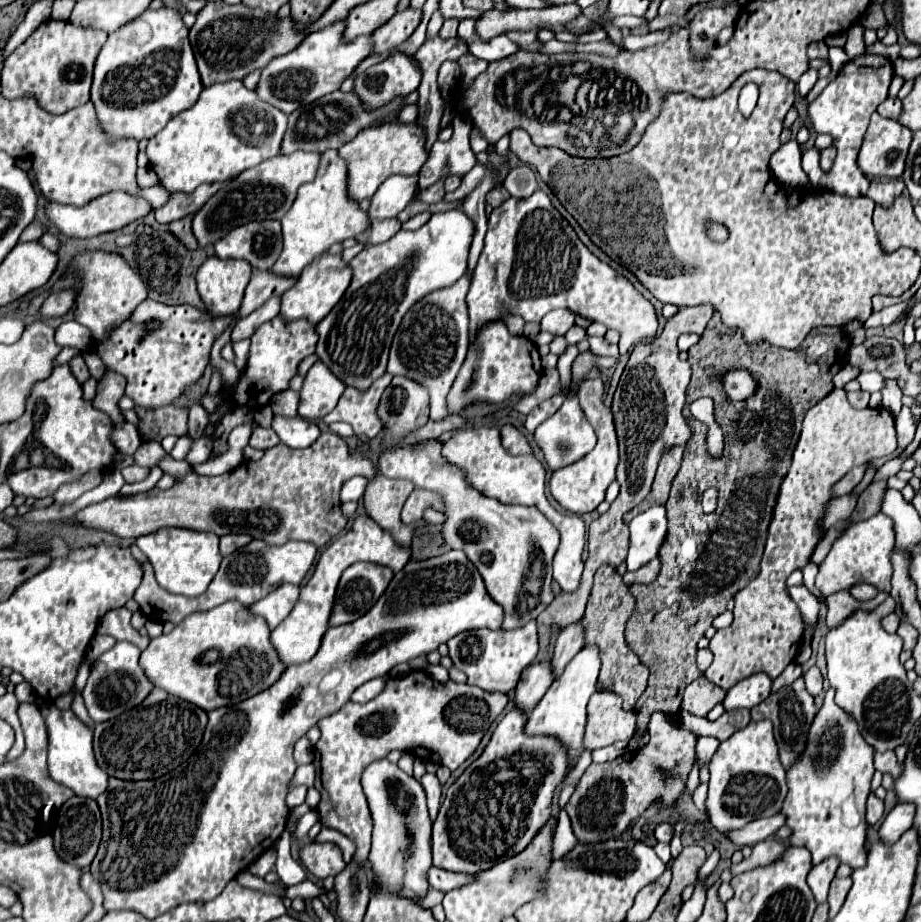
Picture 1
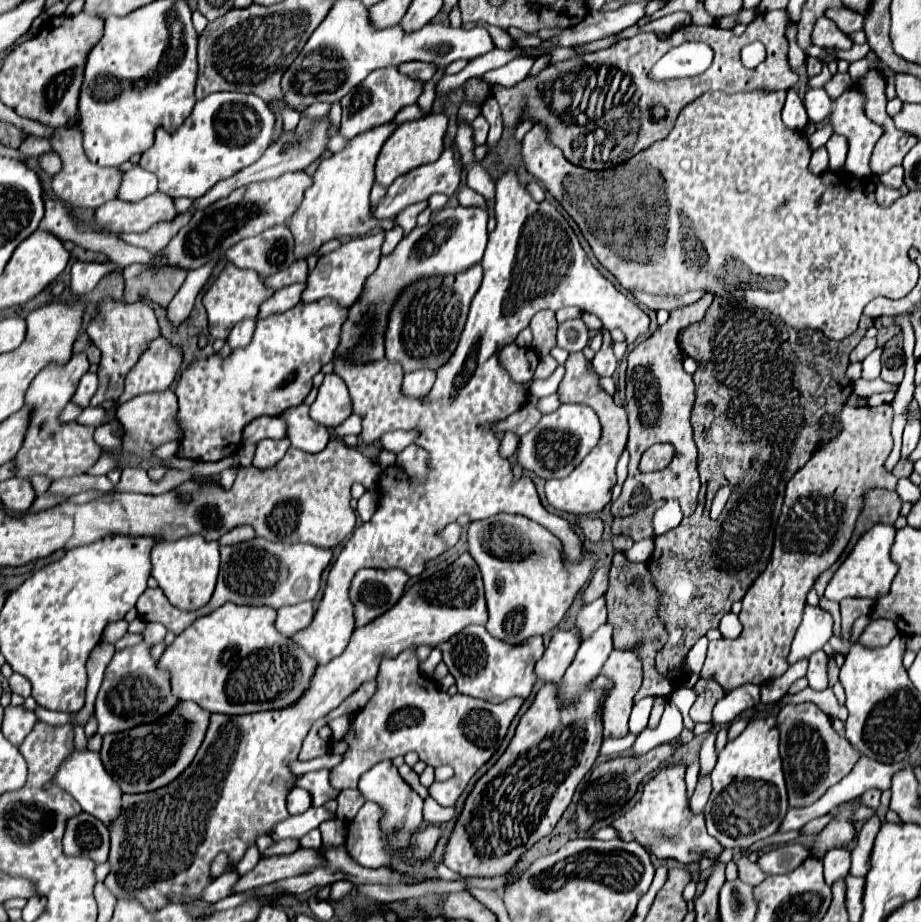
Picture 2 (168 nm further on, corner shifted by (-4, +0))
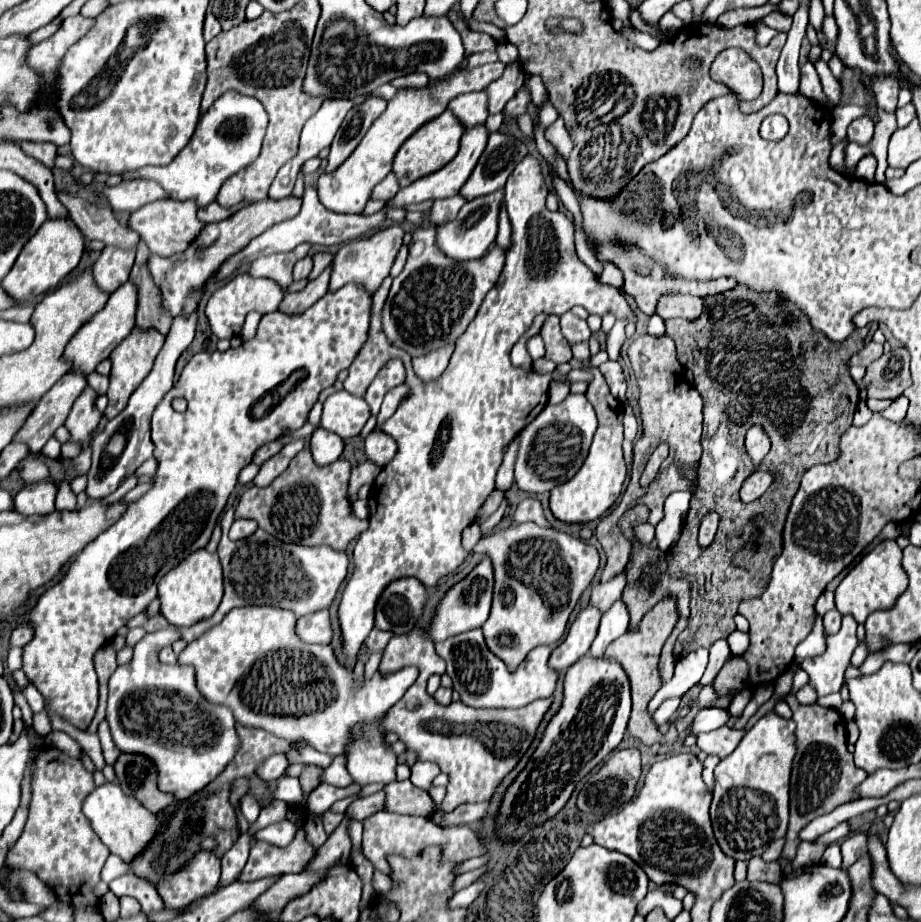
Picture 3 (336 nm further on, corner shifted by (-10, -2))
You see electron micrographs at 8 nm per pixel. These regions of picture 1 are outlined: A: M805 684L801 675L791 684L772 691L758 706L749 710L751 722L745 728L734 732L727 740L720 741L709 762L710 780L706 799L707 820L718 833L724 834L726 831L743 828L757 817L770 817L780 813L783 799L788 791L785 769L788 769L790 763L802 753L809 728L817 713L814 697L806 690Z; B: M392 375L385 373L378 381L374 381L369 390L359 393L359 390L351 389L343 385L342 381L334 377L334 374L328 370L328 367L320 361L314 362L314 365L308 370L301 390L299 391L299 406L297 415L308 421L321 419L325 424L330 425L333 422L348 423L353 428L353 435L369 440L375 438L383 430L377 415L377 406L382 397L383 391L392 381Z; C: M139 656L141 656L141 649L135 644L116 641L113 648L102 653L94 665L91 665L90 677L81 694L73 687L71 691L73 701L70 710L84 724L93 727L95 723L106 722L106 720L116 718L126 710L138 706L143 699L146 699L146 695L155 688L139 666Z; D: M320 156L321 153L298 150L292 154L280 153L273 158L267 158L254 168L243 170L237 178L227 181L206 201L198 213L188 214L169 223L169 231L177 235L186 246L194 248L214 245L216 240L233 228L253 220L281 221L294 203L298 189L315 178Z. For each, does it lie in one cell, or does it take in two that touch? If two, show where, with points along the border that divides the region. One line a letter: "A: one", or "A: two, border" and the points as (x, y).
A: two, border (751, 721), (766, 718), (770, 721), (773, 738), (777, 745), (779, 761), (784, 769)
B: two, border (346, 386), (335, 406), (321, 419)
C: two, border (81, 693), (88, 716), (94, 723)
D: two, border (195, 213), (191, 222), (191, 228), (199, 246)

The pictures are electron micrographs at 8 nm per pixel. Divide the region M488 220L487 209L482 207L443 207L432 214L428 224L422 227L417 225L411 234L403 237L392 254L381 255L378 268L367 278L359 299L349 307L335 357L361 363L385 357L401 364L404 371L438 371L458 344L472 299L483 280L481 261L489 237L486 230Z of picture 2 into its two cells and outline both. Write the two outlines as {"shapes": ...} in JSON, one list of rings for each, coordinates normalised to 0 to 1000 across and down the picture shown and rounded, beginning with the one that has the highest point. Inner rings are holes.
{"shapes":[[[[481,225],[469,232],[465,243],[458,246],[453,244],[446,254],[438,257],[426,275],[414,277],[410,291],[398,302],[390,324],[379,333],[364,387],[392,394],[418,387],[420,339],[423,339],[425,332],[438,312],[459,300],[497,297],[522,285],[531,257],[528,249],[530,239],[529,227],[523,225]]],[[[522,285],[488,298],[456,302],[438,312],[420,339],[417,359],[418,388],[435,395],[439,402],[476,402],[492,384],[506,352],[512,324],[524,304]]]]}

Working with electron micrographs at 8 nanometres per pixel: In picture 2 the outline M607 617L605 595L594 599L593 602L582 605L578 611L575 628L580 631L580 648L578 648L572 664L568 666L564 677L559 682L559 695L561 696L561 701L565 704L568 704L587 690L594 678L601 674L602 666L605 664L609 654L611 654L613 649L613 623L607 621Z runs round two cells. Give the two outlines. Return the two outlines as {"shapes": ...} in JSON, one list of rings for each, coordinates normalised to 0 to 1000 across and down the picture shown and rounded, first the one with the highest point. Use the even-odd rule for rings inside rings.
{"shapes":[[[[657,645],[645,650],[644,653],[632,656],[628,663],[624,681],[630,684],[631,693],[637,692],[650,679],[659,675],[660,664]]],[[[661,674],[653,677],[637,692],[631,693],[621,720],[607,740],[607,754],[611,762],[617,764],[637,748],[645,735],[653,731],[654,722],[664,704],[666,676]]]]}

